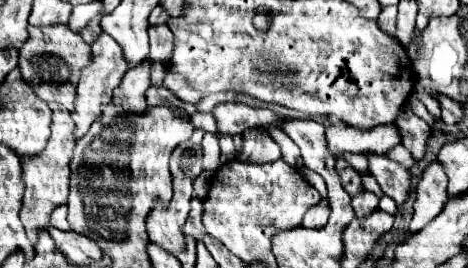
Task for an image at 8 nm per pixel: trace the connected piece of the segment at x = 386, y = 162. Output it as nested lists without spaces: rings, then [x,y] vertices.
[[[367,155],[367,159],[369,159],[369,171],[381,185],[383,193],[389,195],[391,199],[395,199],[397,205],[403,205],[409,197],[413,173],[409,169],[401,167],[399,163],[391,161],[389,157]]]

